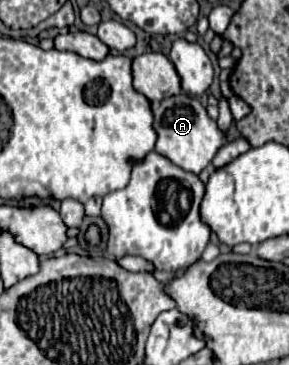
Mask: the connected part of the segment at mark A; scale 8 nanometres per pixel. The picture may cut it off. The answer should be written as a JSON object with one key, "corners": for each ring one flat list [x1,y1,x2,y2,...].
{"corners":[[186,93,168,97,158,105,154,103,154,129,158,133,156,151,168,157,174,165,196,175,210,165,218,149,226,143,226,133,218,127,214,119,208,117,206,107,196,97,188,97]]}

